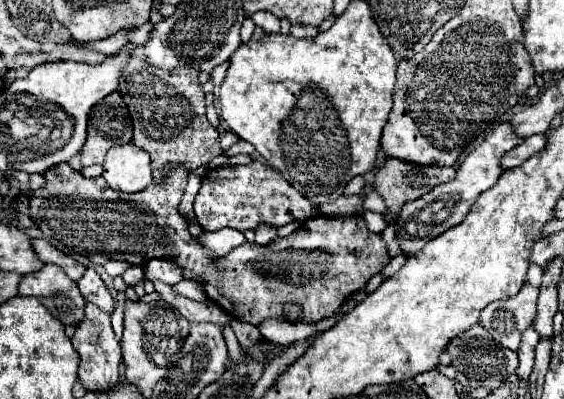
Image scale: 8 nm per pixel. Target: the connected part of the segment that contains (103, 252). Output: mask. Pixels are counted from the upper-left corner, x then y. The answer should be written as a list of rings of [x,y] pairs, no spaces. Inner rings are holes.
[[[57,164],[49,168],[43,176],[47,184],[45,188],[31,192],[29,208],[31,218],[45,234],[45,240],[49,240],[53,246],[57,246],[63,252],[73,250],[75,254],[95,264],[103,264],[107,260],[125,260],[129,264],[141,266],[151,258],[169,258],[183,270],[185,278],[203,284],[203,290],[207,292],[209,300],[217,302],[233,318],[249,322],[253,326],[259,326],[269,318],[283,320],[285,316],[283,306],[287,304],[299,306],[303,312],[303,322],[307,324],[315,324],[323,318],[329,318],[341,308],[341,304],[353,292],[365,288],[367,280],[379,274],[381,268],[389,262],[387,246],[381,240],[381,234],[369,232],[361,216],[315,216],[309,222],[305,222],[305,226],[301,226],[297,232],[285,238],[275,238],[267,246],[261,246],[257,242],[243,242],[223,258],[209,258],[209,250],[189,234],[189,222],[179,212],[179,204],[187,186],[187,172],[183,166],[177,164],[169,168],[169,172],[161,178],[161,182],[151,182],[145,190],[135,194],[113,192],[101,176],[85,178],[69,164]],[[151,248],[157,250],[157,254],[147,256],[145,252]]]

